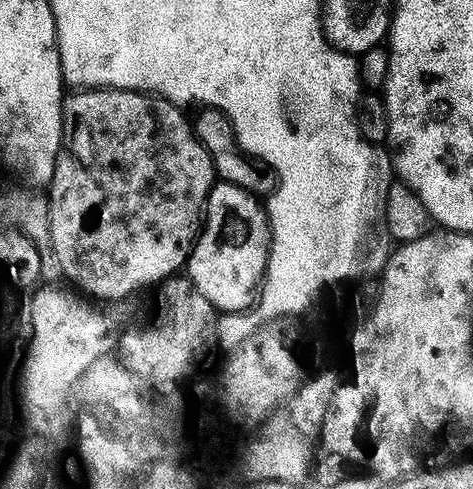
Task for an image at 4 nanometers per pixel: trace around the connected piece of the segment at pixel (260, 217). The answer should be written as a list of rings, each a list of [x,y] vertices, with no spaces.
[[[215,182],[206,199],[206,215],[202,222],[202,231],[199,232],[198,239],[192,246],[184,269],[195,290],[208,298],[219,313],[245,312],[251,309],[258,299],[262,282],[266,278],[269,253],[270,219],[266,217],[263,201],[240,186]]]

